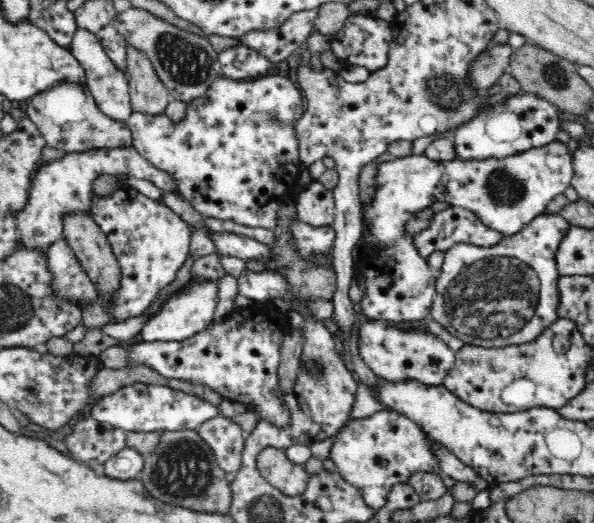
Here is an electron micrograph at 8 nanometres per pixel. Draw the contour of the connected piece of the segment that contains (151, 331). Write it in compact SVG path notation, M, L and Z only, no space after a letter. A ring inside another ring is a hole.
M191 279L187 287L181 291L173 293L161 307L161 311L145 323L145 327L139 331L145 343L155 343L155 341L185 341L191 339L193 335L205 331L211 321L215 319L215 309L219 305L219 283L209 281L209 279Z

